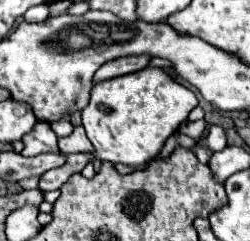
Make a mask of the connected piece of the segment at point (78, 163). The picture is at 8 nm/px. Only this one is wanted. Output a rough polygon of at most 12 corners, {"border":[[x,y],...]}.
{"border":[[161,68],[97,82],[81,112],[93,152],[39,178],[59,190],[95,158],[159,156],[195,106]]}

